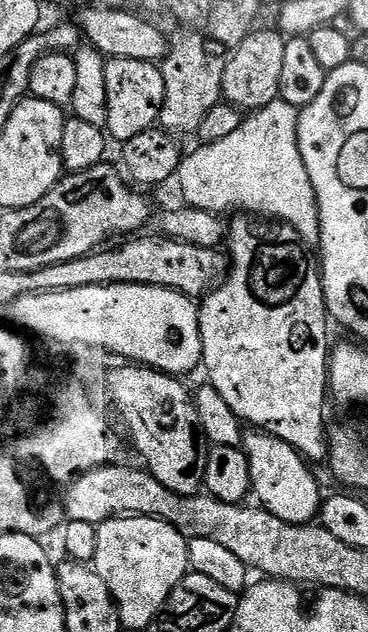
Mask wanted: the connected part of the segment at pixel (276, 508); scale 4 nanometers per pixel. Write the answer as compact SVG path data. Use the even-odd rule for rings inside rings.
M245 433L242 446L248 455L248 467L252 477L251 493L254 498L256 494L255 501L263 509L278 516L278 520L295 526L309 525L319 515L322 505L320 486L312 475L313 467L300 457L297 450L290 448L290 444L278 440L273 434Z

